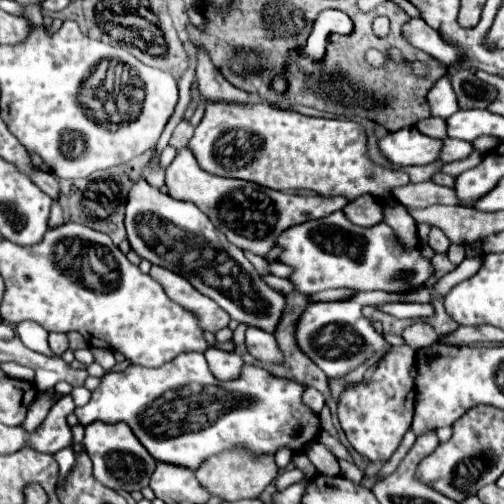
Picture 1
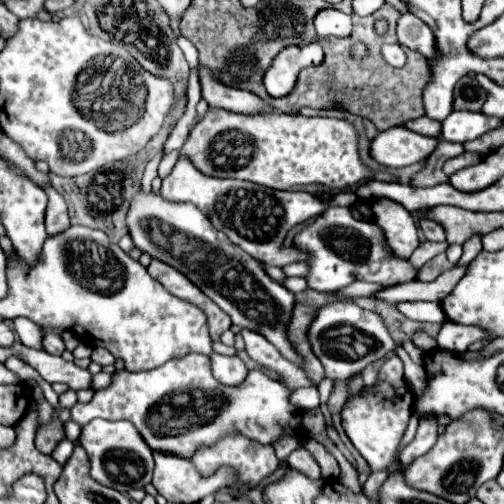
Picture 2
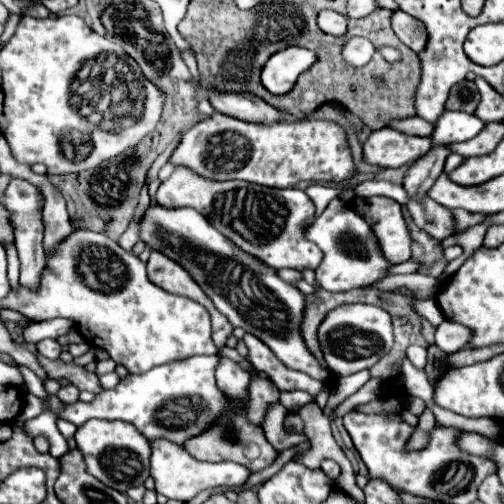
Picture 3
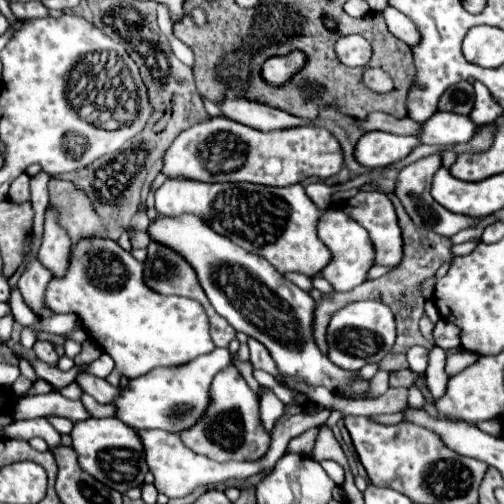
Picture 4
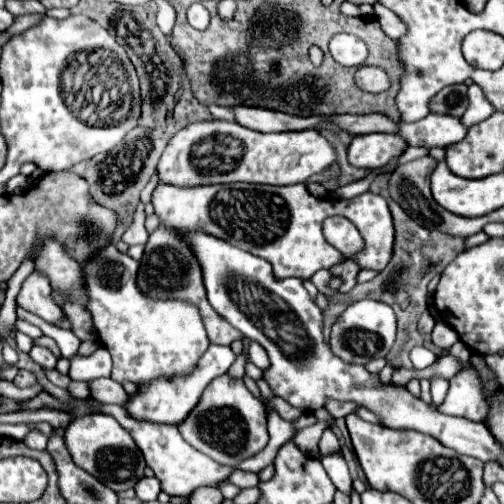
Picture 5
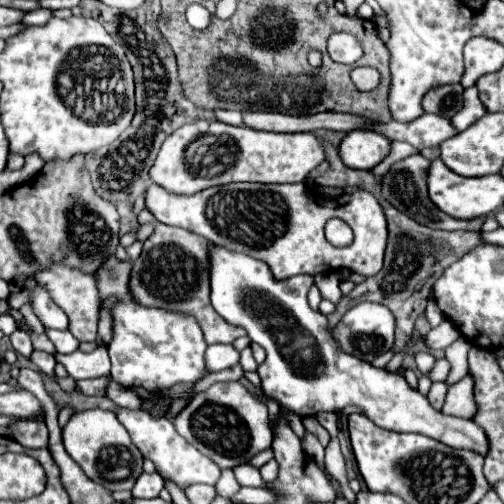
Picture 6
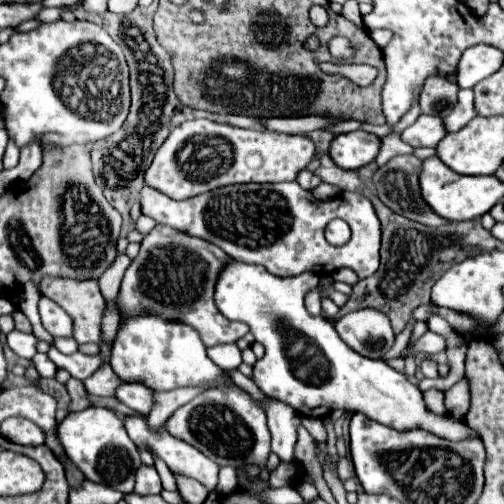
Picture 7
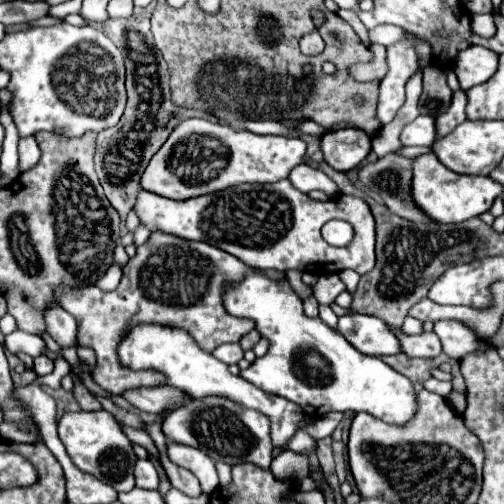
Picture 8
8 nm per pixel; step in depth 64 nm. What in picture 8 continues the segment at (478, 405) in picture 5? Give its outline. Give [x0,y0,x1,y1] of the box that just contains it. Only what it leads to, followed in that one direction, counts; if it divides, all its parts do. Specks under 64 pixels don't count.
[448,390,466,414]

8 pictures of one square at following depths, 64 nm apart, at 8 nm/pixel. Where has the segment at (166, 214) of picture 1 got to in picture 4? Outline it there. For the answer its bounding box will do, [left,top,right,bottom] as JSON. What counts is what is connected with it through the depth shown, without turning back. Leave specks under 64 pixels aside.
[148,214,368,396]

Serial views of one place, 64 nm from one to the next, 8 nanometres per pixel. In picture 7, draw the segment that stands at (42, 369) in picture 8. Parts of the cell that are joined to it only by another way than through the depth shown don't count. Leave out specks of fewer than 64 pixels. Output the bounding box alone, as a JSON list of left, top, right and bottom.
[32,354,56,378]

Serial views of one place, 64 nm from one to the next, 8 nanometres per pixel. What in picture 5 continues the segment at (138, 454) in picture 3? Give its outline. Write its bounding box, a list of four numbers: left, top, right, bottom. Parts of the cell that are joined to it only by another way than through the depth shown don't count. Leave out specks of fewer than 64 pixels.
[66,414,144,492]

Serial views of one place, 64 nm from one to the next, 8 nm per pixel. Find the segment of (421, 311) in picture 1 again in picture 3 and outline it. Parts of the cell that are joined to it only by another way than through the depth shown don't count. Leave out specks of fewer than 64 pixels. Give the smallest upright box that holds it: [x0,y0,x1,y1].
[412,298,444,326]

